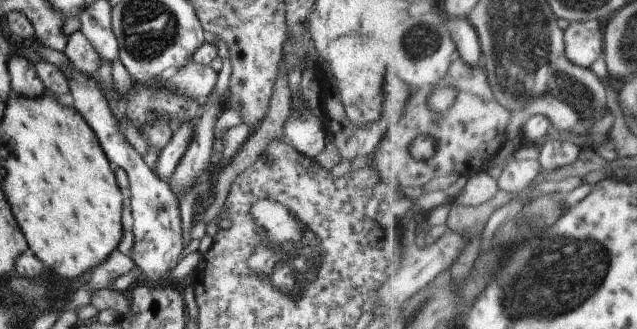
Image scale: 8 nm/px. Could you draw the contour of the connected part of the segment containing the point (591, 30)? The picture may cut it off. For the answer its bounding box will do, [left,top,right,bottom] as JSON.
[564,19,604,67]

